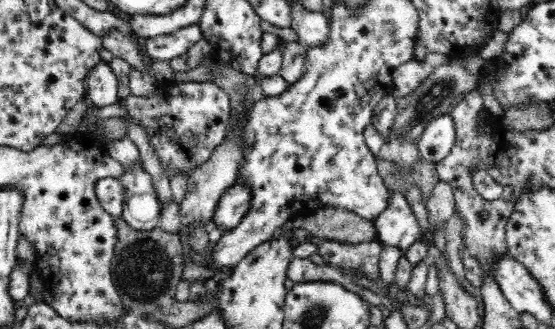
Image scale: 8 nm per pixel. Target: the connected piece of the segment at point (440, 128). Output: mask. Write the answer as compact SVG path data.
M450 113L437 116L426 126L418 146L425 161L437 163L456 146L456 123Z

